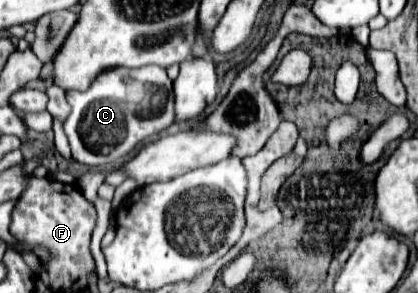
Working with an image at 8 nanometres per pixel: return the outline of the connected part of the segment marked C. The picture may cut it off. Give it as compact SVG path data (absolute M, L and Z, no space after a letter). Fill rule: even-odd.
M145 65L141 69L109 69L103 71L87 91L67 91L67 101L71 105L71 115L65 121L65 135L71 145L71 155L75 161L89 167L115 165L125 155L129 155L141 141L151 135L161 133L173 123L173 83L167 71L157 65ZM129 79L145 85L141 87L139 99L137 89L131 89Z

